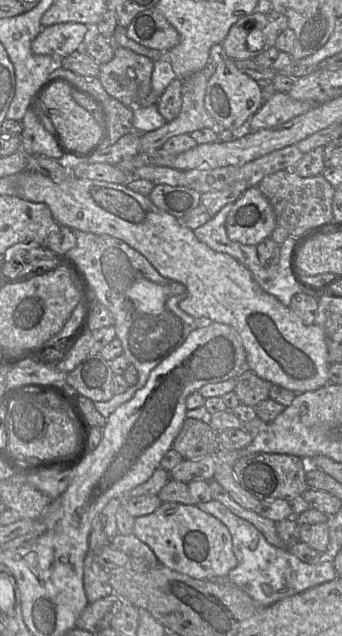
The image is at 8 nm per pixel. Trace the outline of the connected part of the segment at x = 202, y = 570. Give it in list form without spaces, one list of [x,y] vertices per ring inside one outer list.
[[[162,502],[154,512],[134,519],[133,534],[153,551],[160,564],[196,579],[226,577],[236,566],[228,528],[195,504]]]

